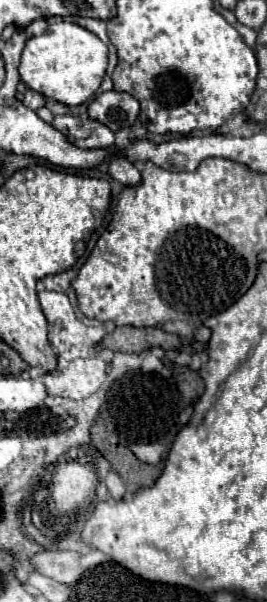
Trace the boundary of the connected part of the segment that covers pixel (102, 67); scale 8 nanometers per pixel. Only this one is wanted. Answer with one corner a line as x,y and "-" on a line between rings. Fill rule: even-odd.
49,18
47,31
43,35
27,39
19,63
19,75
29,89
45,95
47,99
75,107
97,93
106,75
107,45
95,33
63,18

